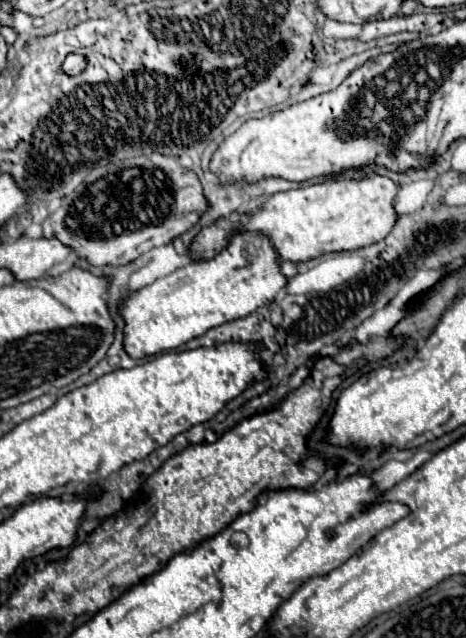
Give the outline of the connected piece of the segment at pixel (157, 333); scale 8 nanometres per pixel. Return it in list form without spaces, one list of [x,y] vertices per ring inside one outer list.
[[[239,231],[215,257],[181,267],[175,273],[135,291],[127,301],[123,301],[121,311],[125,317],[125,351],[131,357],[145,357],[161,353],[165,349],[177,349],[213,327],[247,317],[259,307],[271,305],[277,299],[279,291],[287,287],[287,283],[289,279],[281,273],[281,261],[271,239],[261,231]]]

